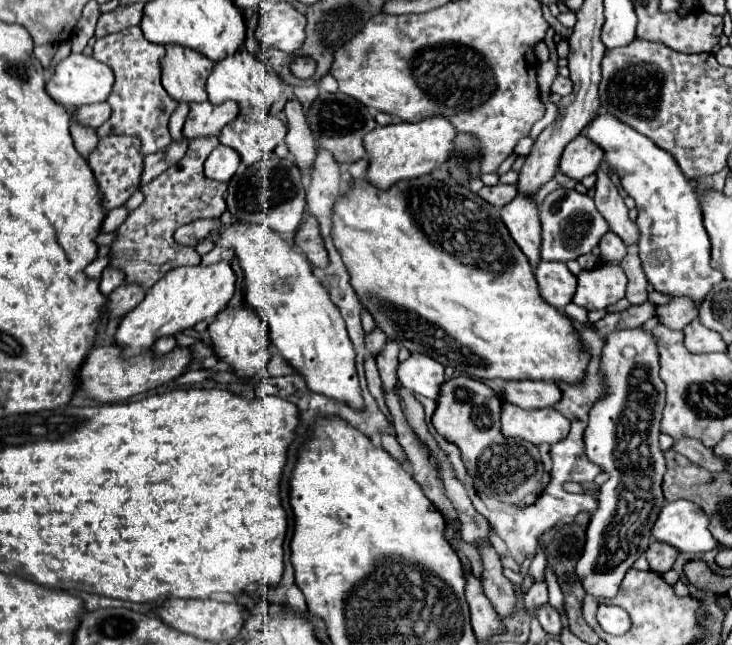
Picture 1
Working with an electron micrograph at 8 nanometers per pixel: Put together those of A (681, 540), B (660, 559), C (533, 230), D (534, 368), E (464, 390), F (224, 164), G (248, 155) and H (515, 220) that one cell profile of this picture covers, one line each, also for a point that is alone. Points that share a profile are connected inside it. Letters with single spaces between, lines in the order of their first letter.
A
B
C H
D
E
F
G

